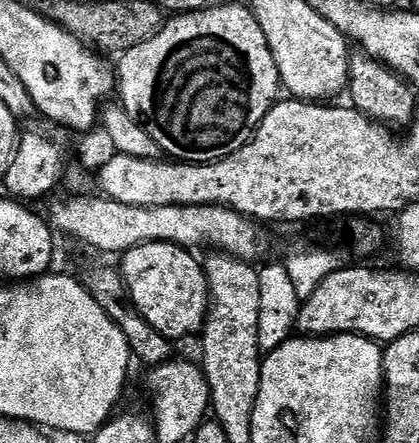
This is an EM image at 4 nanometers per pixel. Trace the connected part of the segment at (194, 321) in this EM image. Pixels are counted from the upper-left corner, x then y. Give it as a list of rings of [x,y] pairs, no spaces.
[[[147,242],[146,244],[140,244],[130,250],[130,252],[124,253],[120,257],[121,264],[119,263],[119,271],[123,279],[125,279],[125,288],[129,291],[129,296],[133,300],[133,304],[137,308],[137,313],[140,314],[147,323],[151,326],[155,326],[155,330],[159,330],[159,334],[163,334],[169,339],[170,342],[178,342],[184,336],[200,333],[201,329],[205,326],[205,313],[209,311],[209,287],[205,282],[205,270],[200,259],[196,260],[194,253],[188,248],[180,248],[178,244],[168,244],[167,242]]]

